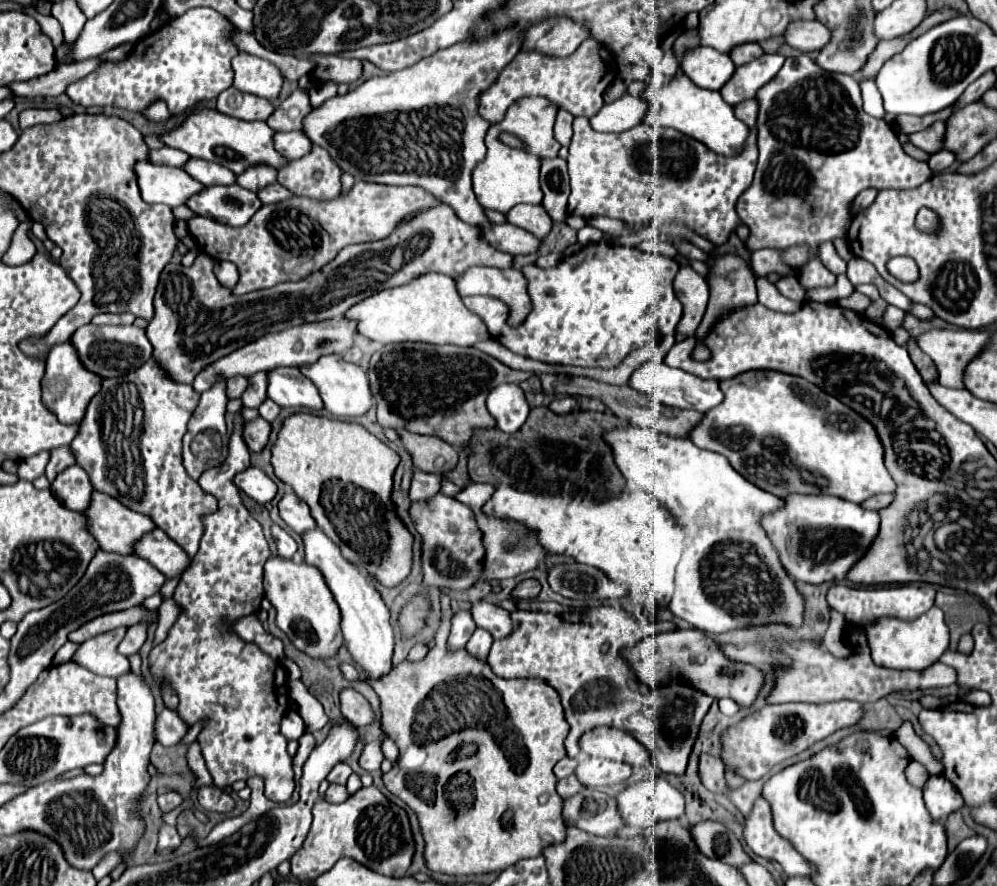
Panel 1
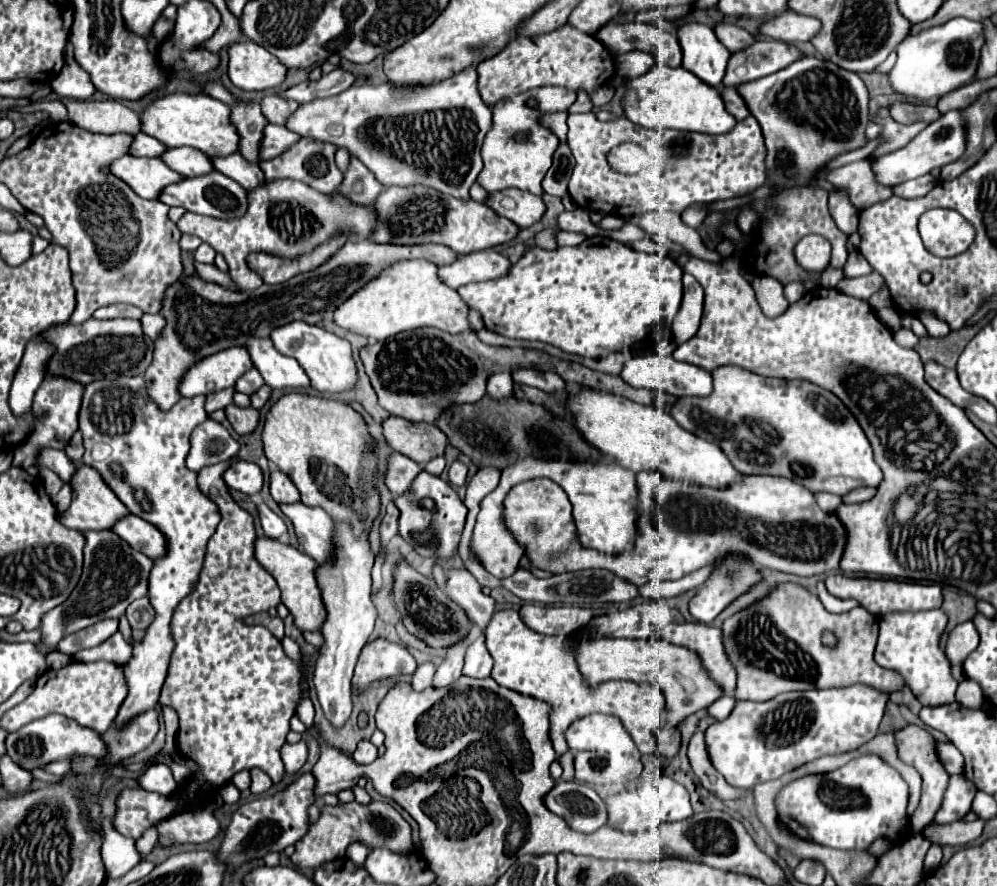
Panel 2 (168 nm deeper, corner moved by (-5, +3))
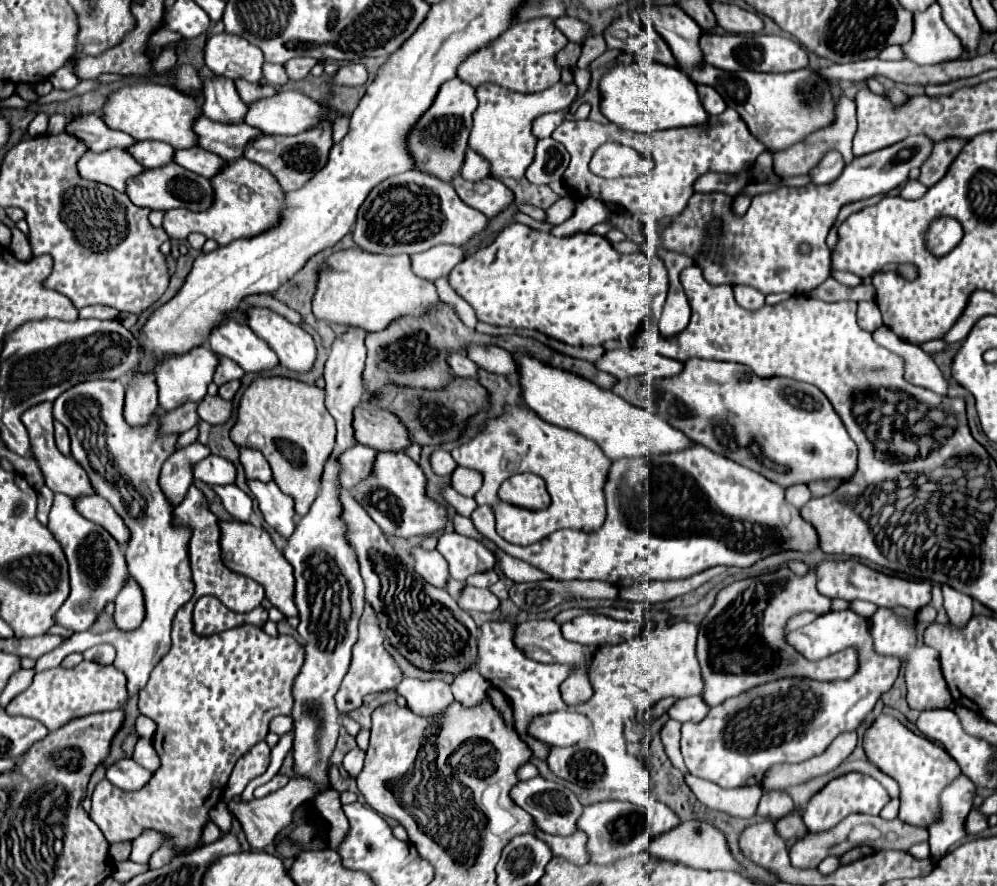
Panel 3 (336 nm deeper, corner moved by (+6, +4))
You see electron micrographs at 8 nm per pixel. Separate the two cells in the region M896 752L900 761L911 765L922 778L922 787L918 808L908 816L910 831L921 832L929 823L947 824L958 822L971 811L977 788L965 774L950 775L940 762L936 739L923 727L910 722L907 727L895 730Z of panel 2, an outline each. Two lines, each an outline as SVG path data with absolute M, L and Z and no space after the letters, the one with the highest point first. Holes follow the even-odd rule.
M910 722L907 727L895 730L894 735L896 735L896 752L898 758L900 761L903 761L903 763L914 767L922 778L918 808L914 810L912 816L908 816L910 831L921 832L926 825L934 822L936 812L938 812L942 805L951 775L946 772L944 765L940 762L936 739L925 728L920 727L915 722Z
M965 774L951 775L942 805L936 812L934 822L947 824L963 819L971 811L976 791L974 783Z

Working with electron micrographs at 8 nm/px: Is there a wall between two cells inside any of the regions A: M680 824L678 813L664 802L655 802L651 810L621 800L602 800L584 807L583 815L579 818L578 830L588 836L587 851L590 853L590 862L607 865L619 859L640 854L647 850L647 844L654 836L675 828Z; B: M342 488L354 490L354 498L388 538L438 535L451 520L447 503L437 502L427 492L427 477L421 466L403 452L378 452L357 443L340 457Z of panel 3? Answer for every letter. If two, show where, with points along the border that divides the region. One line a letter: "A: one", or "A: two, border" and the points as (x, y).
A: one
B: two, border (378, 452), (374, 462), (374, 470), (354, 490)

